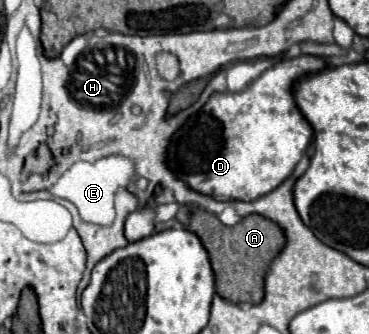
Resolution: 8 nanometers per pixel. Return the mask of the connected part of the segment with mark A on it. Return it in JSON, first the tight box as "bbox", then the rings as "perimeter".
{"bbox":[176,206,284,304],"perimeter":[[[180,206],[176,220],[184,228],[194,232],[200,238],[202,246],[206,248],[212,262],[212,270],[216,274],[216,290],[220,298],[230,300],[234,304],[238,302],[258,304],[264,298],[264,276],[268,272],[270,262],[284,248],[284,234],[274,222],[258,214],[250,214],[242,218],[236,226],[228,228],[214,214],[206,210],[198,212],[188,206]]]}

